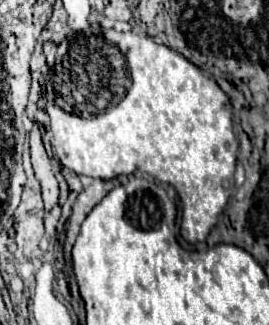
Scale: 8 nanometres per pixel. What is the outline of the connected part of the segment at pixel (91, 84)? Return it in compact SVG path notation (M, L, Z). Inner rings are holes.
M96 21L88 23L86 29L64 35L46 65L44 97L50 126L42 135L45 149L51 145L53 155L58 155L62 165L78 175L114 179L142 169L158 181L174 185L182 201L182 237L188 243L204 241L228 201L224 181L232 181L238 155L238 141L232 131L232 103L216 81L208 79L184 55L174 53L162 43L154 43L148 35L114 31L110 41L110 31L106 33ZM108 51L120 51L122 57L108 57ZM108 77L112 79L112 87L118 85L124 91L122 95L108 95Z

